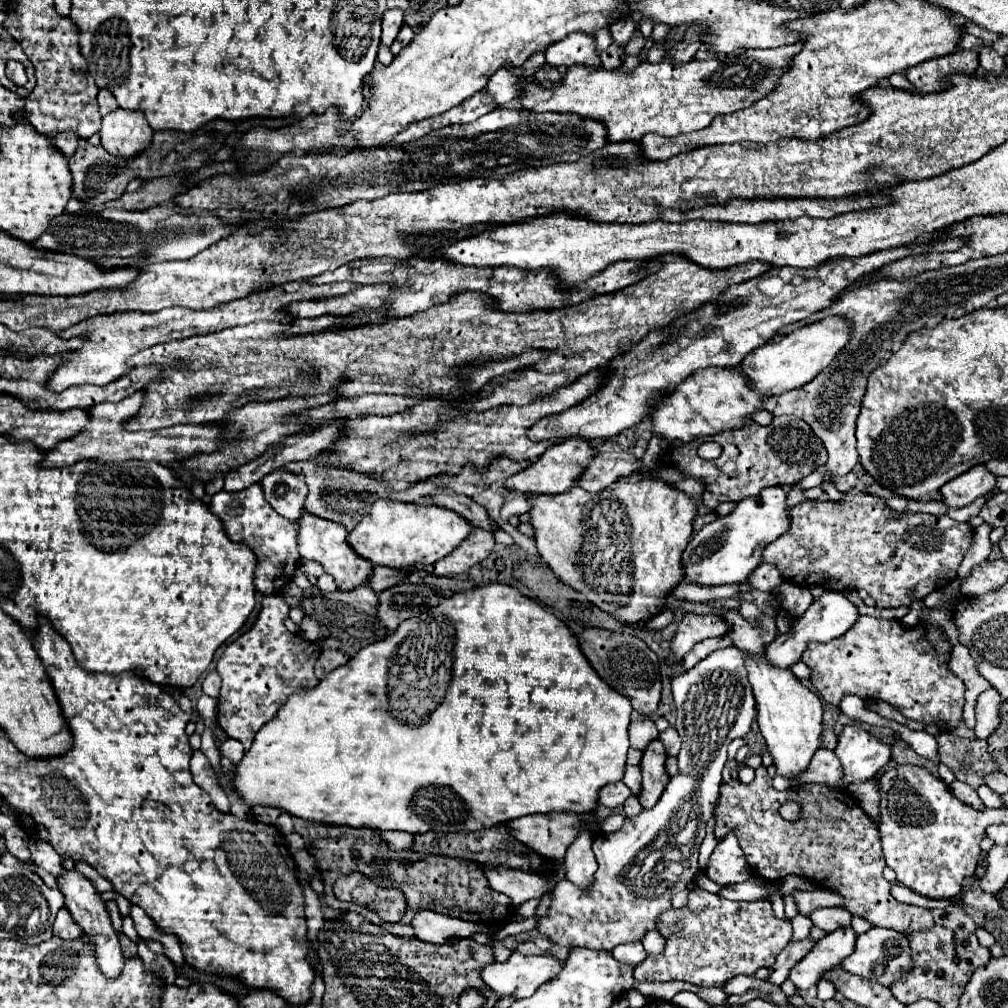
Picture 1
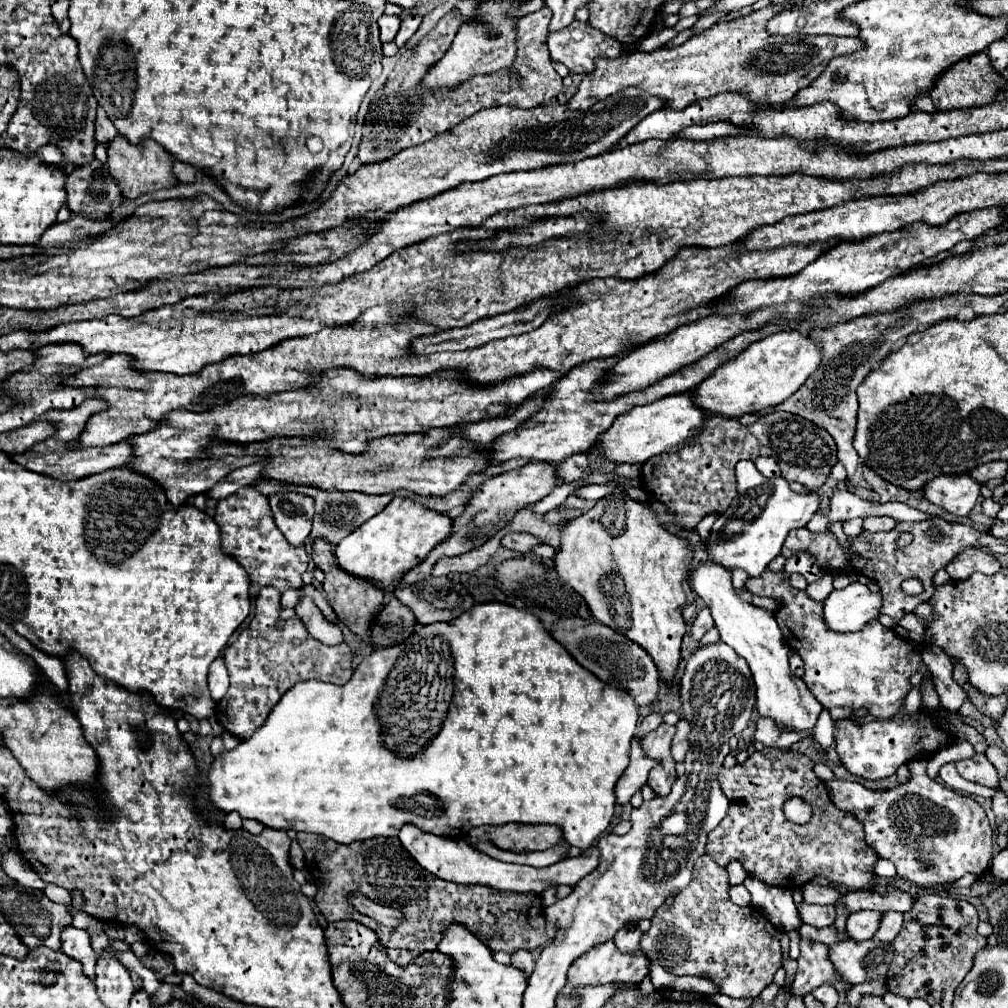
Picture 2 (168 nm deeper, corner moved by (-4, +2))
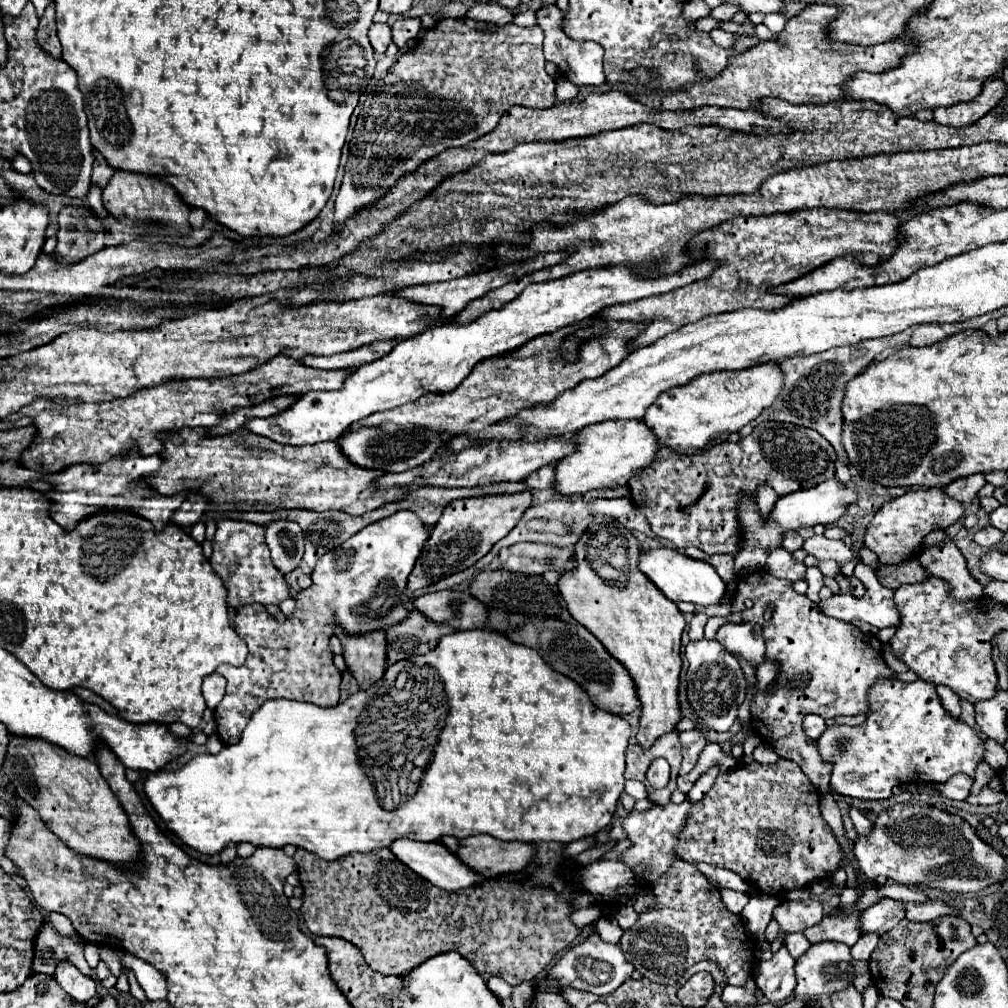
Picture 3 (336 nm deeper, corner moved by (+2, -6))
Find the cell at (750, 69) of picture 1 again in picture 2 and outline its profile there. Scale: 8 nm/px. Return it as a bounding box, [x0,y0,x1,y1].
[567,5,863,111]

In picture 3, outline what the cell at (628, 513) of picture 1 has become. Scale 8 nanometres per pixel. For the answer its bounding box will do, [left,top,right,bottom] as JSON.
[559,525,685,747]

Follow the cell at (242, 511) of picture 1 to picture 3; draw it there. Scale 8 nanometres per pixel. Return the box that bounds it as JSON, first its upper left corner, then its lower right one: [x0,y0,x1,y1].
[211,519,289,609]

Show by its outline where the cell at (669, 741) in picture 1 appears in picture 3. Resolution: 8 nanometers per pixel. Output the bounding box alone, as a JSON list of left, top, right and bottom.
[679,729,707,775]

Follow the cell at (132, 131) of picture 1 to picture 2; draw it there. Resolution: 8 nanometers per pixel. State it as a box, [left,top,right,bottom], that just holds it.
[107,135,177,199]

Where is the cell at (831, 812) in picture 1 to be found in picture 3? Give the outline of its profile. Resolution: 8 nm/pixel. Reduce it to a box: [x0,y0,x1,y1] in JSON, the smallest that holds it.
[675,759,841,895]

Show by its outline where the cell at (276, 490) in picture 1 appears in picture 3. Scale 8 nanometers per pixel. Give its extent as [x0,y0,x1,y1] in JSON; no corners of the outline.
[265,521,303,575]

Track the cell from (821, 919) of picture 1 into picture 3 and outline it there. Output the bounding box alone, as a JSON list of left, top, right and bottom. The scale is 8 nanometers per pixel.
[773,899,823,933]

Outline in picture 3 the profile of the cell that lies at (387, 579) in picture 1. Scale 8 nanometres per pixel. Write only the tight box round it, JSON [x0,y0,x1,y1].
[407,493,531,591]

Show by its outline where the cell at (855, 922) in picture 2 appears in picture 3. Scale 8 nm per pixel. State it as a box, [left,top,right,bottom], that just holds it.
[861,899,905,935]

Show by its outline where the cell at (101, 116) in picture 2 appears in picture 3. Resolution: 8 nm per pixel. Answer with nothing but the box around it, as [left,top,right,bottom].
[93,151,113,187]

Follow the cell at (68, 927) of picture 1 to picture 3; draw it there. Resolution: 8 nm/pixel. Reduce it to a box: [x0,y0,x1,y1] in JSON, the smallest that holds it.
[55,961,97,1003]

